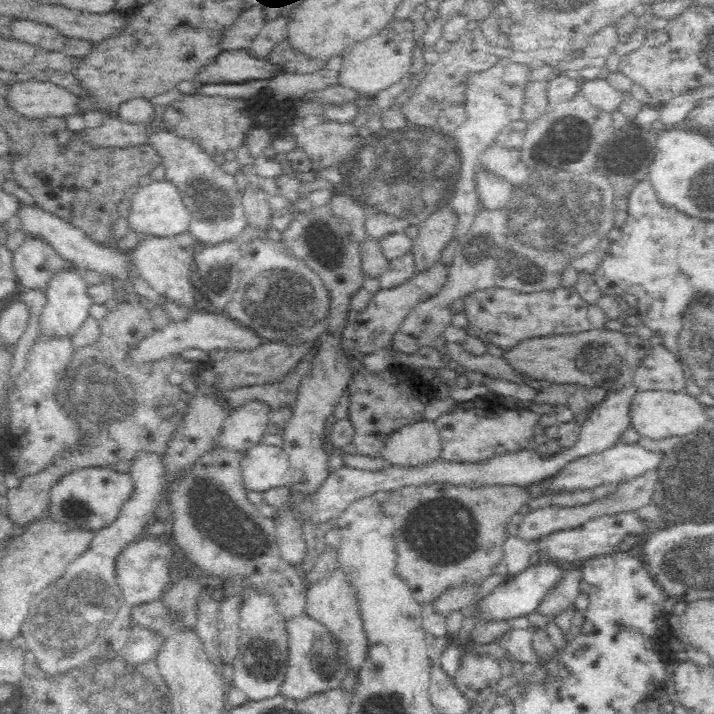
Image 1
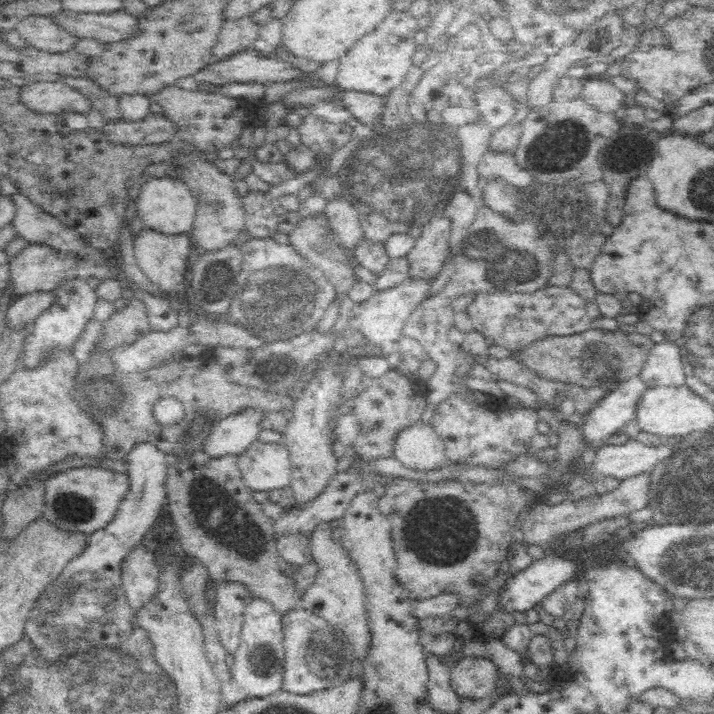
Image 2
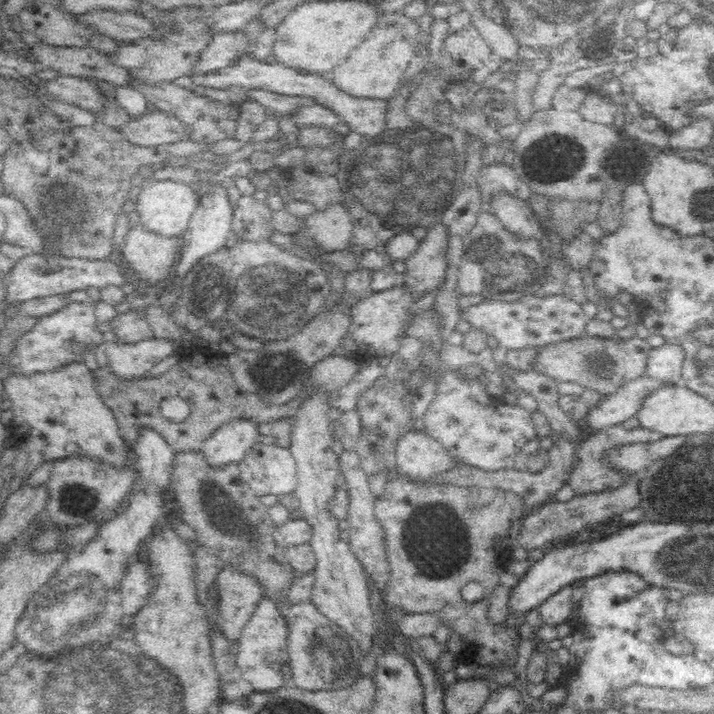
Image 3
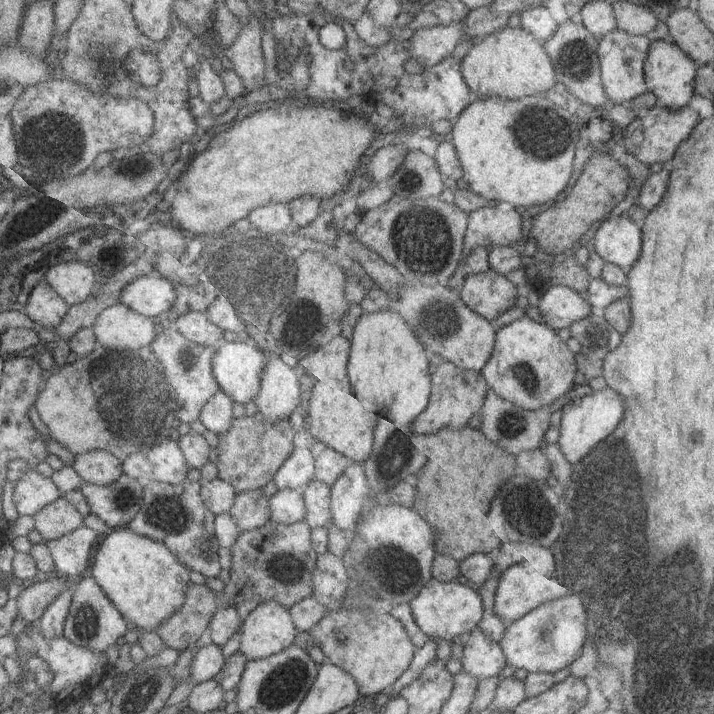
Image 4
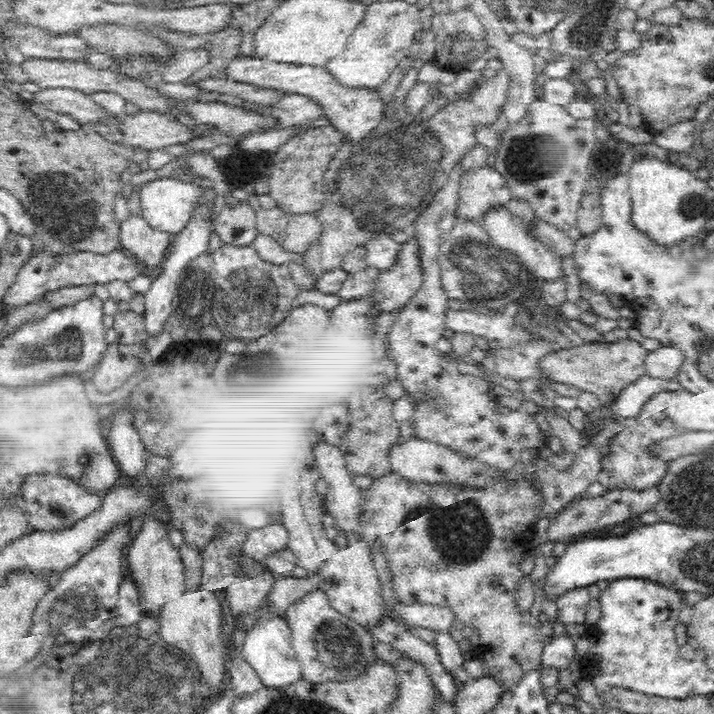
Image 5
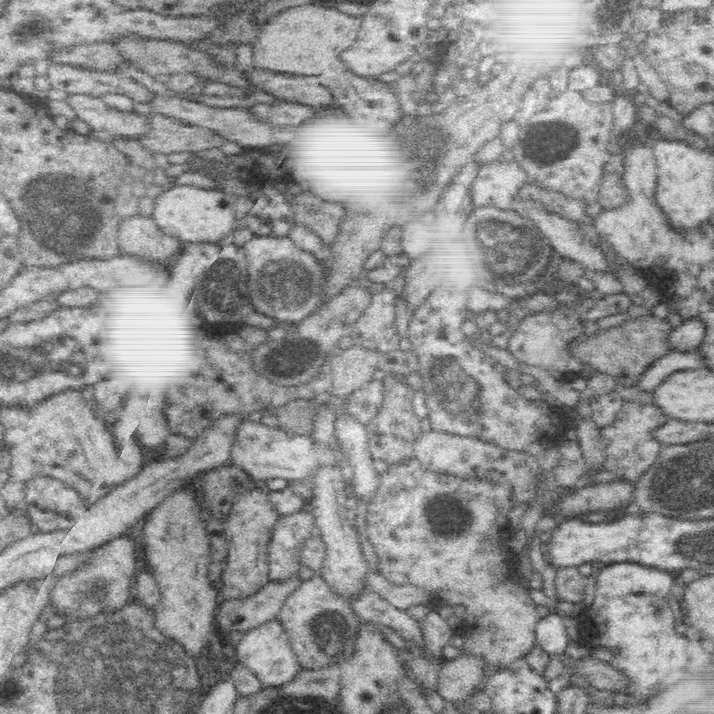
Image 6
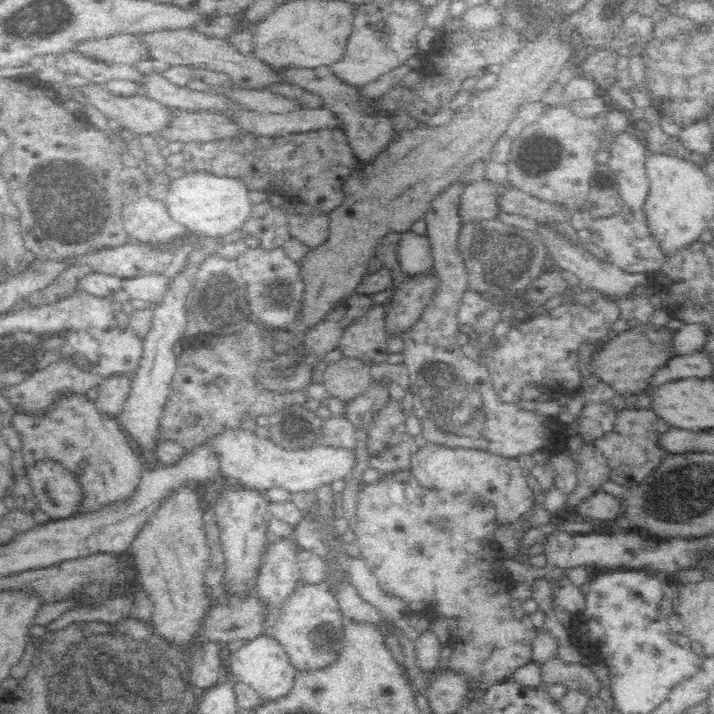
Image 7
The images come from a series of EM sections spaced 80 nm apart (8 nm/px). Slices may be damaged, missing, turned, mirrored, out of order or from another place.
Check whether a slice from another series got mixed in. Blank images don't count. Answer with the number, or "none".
4

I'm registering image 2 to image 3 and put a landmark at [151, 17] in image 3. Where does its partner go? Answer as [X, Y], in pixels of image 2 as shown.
[150, 18]

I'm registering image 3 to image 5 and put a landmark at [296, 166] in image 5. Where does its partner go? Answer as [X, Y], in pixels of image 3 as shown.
[312, 168]

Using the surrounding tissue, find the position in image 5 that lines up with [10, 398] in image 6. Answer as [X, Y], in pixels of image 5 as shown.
[10, 389]

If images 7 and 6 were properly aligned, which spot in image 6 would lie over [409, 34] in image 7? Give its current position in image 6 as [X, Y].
[415, 23]

